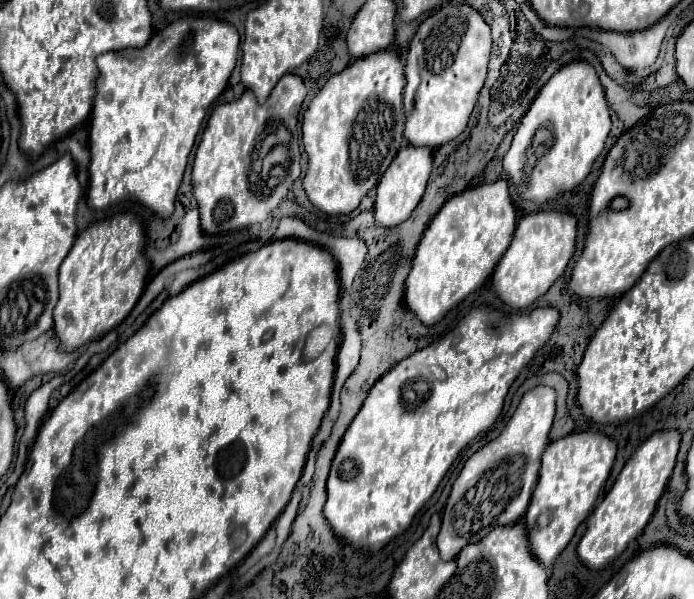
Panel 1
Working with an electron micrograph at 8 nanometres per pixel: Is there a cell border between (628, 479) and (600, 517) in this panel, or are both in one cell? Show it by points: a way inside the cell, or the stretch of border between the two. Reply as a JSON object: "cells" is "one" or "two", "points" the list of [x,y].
{"cells":"one","points":[[599,512]]}

